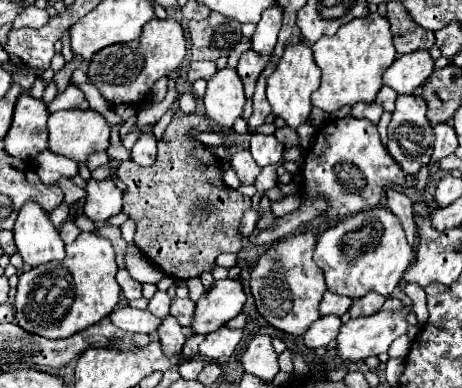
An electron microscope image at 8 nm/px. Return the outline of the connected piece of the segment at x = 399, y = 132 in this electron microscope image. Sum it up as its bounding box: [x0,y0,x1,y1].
[388,96,434,174]

